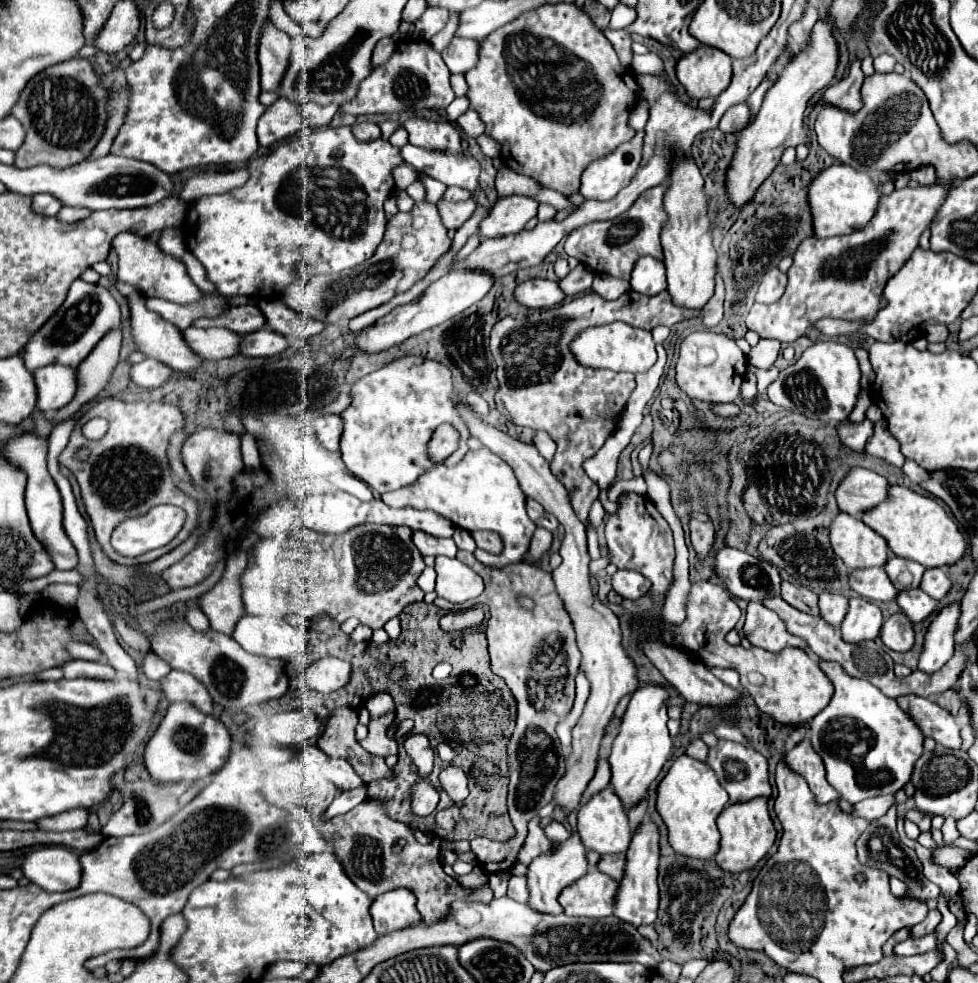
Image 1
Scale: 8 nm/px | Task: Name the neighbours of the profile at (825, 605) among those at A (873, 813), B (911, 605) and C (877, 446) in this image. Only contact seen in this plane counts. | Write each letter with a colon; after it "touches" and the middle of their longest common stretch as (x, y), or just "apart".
A: apart
B: apart
C: apart

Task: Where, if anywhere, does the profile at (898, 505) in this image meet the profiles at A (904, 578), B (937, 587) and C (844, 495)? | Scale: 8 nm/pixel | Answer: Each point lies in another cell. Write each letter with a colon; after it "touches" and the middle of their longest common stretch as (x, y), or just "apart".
A: touches (909, 558)
B: touches (935, 567)
C: touches (870, 509)

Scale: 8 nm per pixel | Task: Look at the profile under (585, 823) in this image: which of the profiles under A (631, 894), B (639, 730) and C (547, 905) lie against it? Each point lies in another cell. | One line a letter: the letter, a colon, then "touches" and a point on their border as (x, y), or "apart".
A: touches (629, 843)
B: touches (618, 797)
C: touches (581, 840)

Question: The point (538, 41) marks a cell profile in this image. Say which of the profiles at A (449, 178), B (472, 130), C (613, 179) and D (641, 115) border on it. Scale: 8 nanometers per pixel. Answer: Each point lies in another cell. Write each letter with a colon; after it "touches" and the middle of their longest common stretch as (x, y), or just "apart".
A: apart
B: touches (480, 117)
C: touches (602, 157)
D: touches (629, 115)

